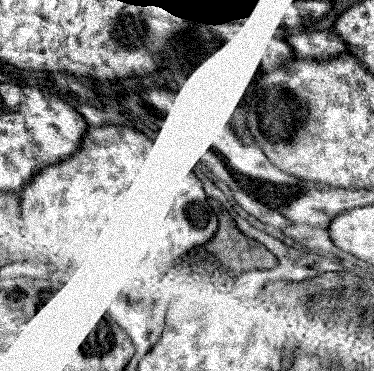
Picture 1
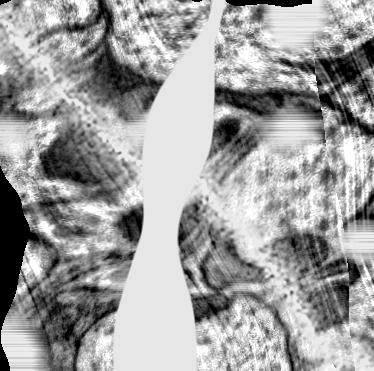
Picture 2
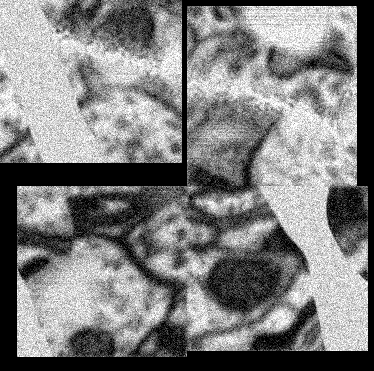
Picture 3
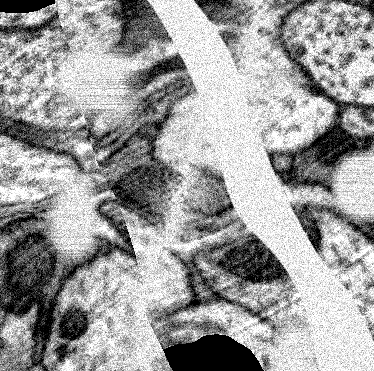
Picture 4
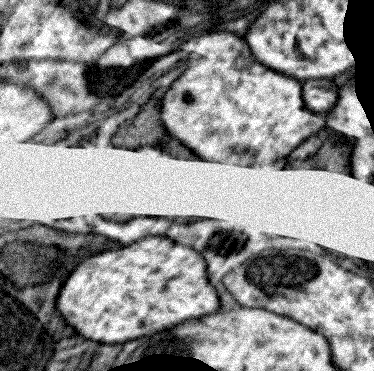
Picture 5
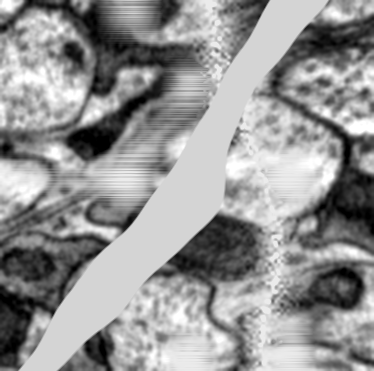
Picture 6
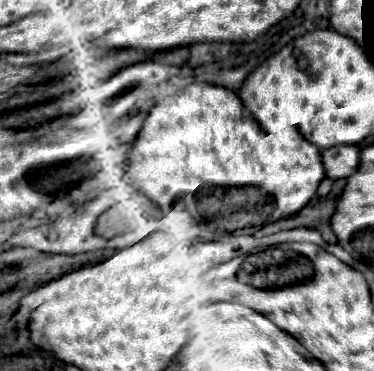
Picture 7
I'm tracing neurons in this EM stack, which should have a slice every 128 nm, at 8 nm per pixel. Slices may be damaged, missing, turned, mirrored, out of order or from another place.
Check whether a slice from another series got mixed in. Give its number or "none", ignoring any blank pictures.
none

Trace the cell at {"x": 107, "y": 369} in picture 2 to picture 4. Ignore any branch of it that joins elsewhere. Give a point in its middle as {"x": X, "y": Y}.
{"x": 105, "y": 341}

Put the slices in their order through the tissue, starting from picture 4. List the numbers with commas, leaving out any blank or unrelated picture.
4, 6, 1, 5, 3, 2, 7

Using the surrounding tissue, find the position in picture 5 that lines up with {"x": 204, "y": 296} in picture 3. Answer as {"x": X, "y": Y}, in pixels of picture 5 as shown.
{"x": 31, "y": 13}

